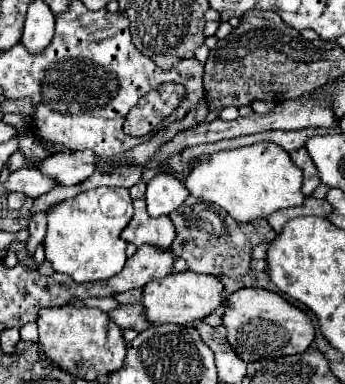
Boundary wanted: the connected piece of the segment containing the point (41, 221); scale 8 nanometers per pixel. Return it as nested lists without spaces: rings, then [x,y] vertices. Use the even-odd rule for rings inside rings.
[[[41,211],[41,213],[35,213],[31,219],[29,219],[29,231],[31,231],[31,239],[27,241],[27,249],[33,253],[37,243],[45,239],[45,229],[47,229],[47,211]]]

